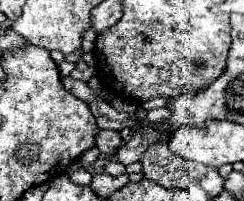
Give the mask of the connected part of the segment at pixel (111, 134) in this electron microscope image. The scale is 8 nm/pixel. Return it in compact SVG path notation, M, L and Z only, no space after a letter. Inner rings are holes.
M99 131L97 133L97 149L103 153L103 155L113 155L113 151L117 151L117 147L121 147L121 137L117 131Z

